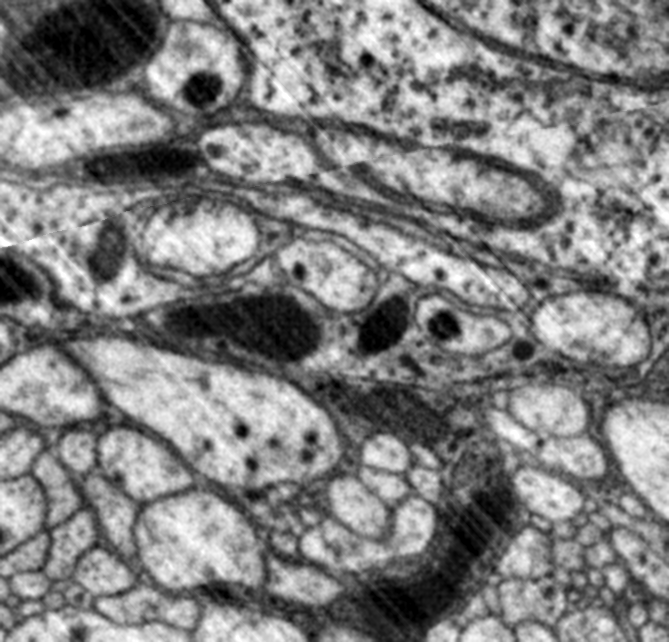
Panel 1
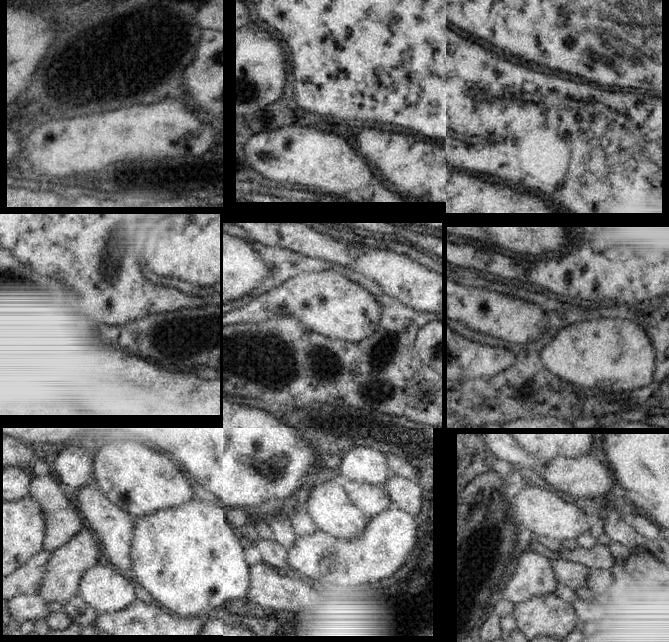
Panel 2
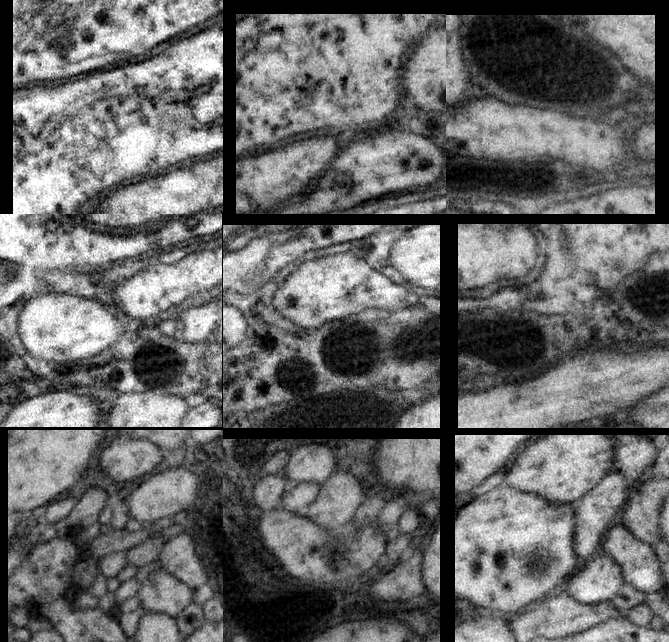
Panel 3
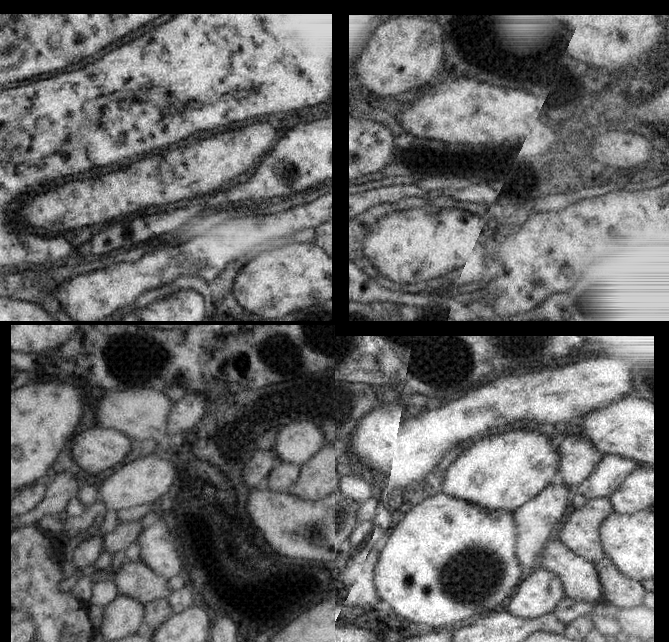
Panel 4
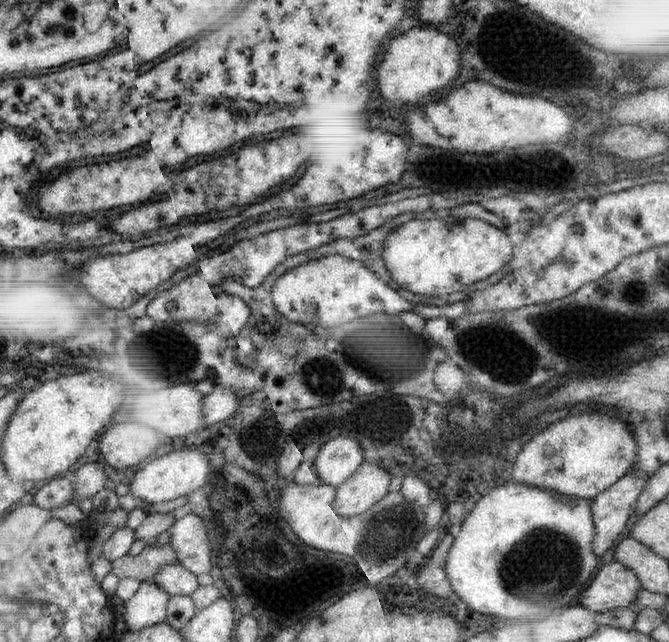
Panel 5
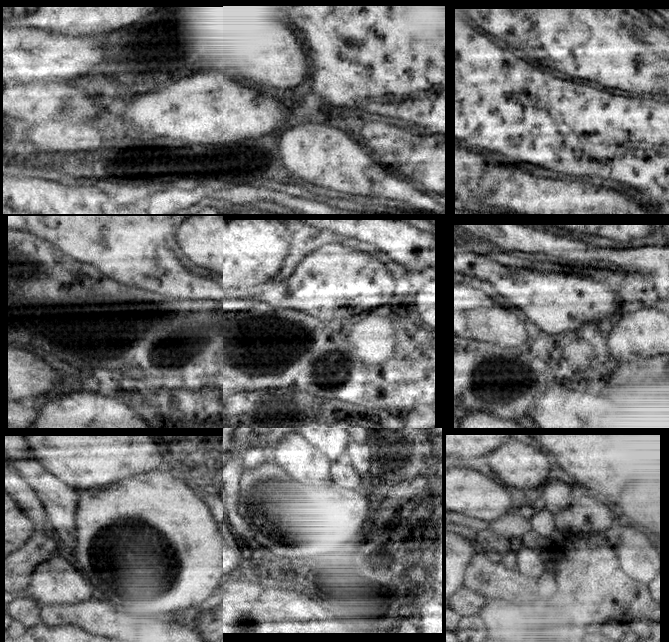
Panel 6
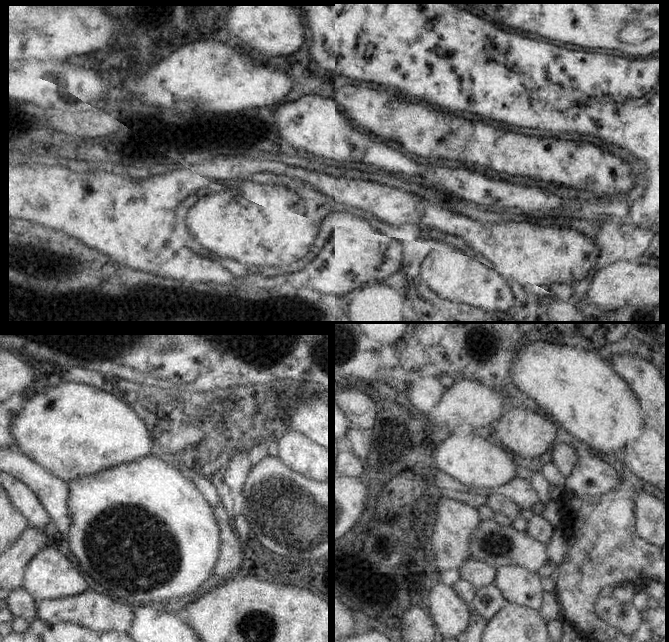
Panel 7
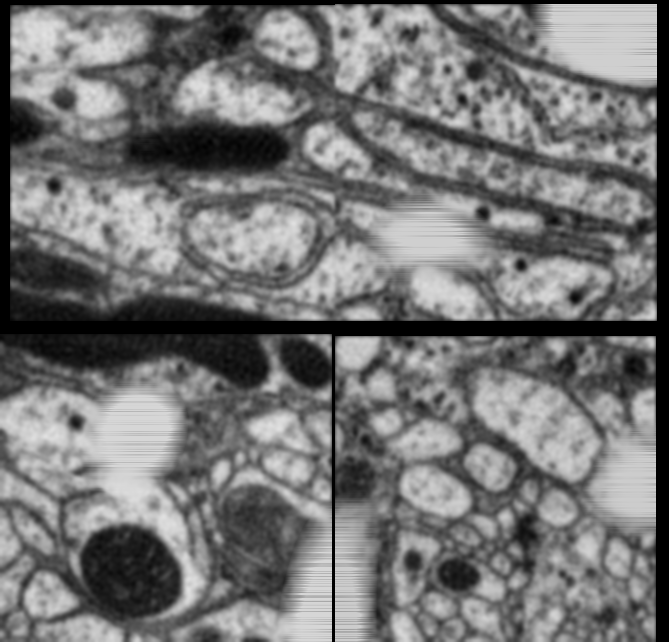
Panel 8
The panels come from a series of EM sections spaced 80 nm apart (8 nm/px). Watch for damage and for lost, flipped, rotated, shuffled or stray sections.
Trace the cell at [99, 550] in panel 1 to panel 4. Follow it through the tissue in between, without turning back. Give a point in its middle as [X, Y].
[541, 592]

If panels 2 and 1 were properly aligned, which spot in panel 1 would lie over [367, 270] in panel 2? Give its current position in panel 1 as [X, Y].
[373, 241]

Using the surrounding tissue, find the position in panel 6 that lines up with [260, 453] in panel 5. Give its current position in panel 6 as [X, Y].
[398, 457]

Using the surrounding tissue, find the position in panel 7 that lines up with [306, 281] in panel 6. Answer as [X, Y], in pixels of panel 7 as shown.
[329, 259]

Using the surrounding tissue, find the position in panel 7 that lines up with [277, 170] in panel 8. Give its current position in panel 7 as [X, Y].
[269, 151]

